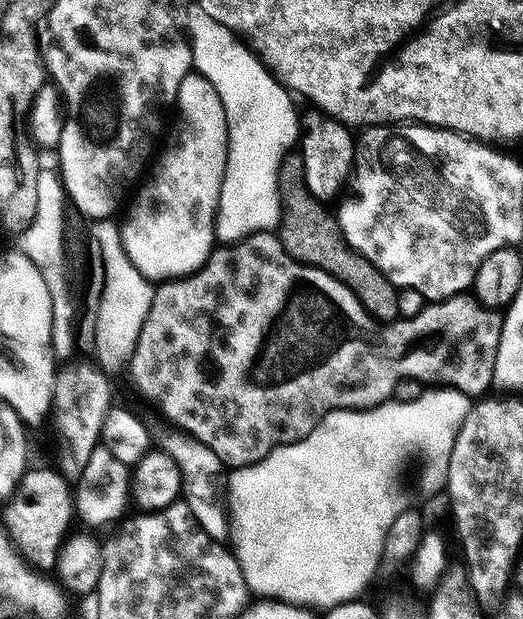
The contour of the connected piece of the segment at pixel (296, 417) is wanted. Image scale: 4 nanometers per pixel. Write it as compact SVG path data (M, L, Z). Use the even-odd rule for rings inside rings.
M275 232L252 233L240 241L224 243L213 248L212 254L208 256L203 267L195 269L187 277L169 279L155 286L150 311L146 315L146 323L142 323L142 331L138 335L138 343L126 366L126 373L132 376L133 387L150 404L157 405L164 412L165 419L173 421L177 425L175 428L181 434L187 435L199 445L208 447L214 455L218 455L218 459L224 462L225 466L239 467L258 463L278 446L289 445L310 435L310 431L314 431L314 427L319 423L321 417L325 417L335 409L373 409L374 406L389 400L400 381L408 378L421 383L431 383L436 387L457 389L470 399L487 394L494 385L494 363L498 355L501 320L499 312L483 307L475 296L457 295L448 297L445 301L425 304L422 312L414 317L400 317L394 321L381 323L365 311L362 303L358 303L354 291L350 291L350 287L346 287L341 281L334 279L334 275L316 269L313 265L303 265L302 262L295 261L284 250L280 238ZM262 353L284 353L284 387L280 387L276 393L274 391L264 393L260 389L250 389L244 383L244 375L250 365L250 359L258 363ZM192 373L198 379L196 383L218 383L218 389L182 389L182 381L186 379L186 375L192 375Z

